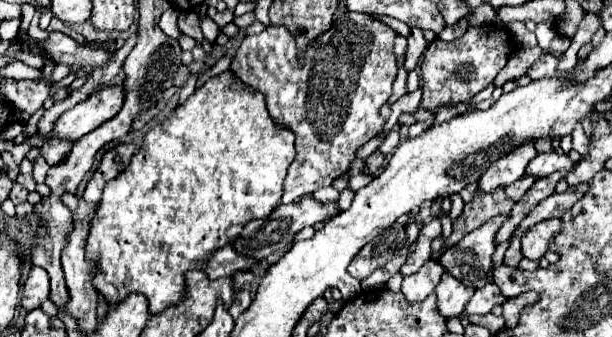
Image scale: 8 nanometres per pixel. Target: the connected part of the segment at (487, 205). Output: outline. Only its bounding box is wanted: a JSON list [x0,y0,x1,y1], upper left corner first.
[445,188,513,246]

